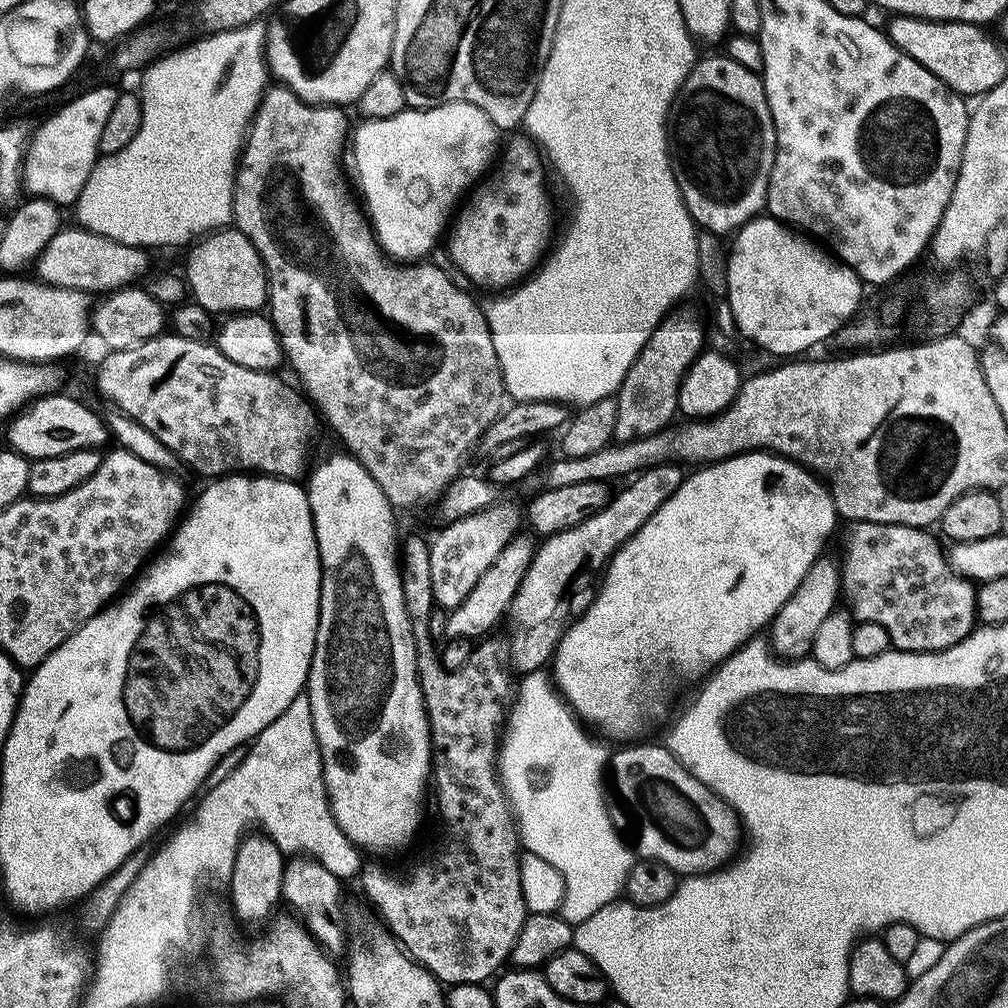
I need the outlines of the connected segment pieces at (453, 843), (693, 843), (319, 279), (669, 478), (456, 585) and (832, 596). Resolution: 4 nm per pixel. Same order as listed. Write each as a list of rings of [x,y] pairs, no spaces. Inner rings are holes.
[[[499,771],[492,776],[492,788],[437,788],[434,798],[444,823],[444,841],[440,849],[429,860],[422,861],[409,876],[399,876],[380,864],[372,864],[369,868],[367,865],[362,872],[364,892],[369,902],[380,911],[379,919],[384,927],[410,959],[422,965],[441,985],[484,986],[505,967],[504,962],[506,964],[511,959],[512,950],[530,915],[520,877],[520,833],[508,807],[508,796],[500,785]]]
[[[640,744],[637,748],[624,748],[620,753],[617,751],[611,757],[610,775],[606,780],[606,796],[610,801],[613,826],[616,828],[617,834],[632,849],[635,855],[640,860],[656,860],[660,864],[670,866],[670,870],[674,870],[681,877],[691,878],[694,876],[706,876],[710,872],[719,872],[727,868],[733,860],[737,859],[738,853],[741,851],[742,840],[740,844],[740,836],[742,837],[742,825],[736,811],[722,798],[718,798],[718,794],[710,791],[705,784],[698,782],[698,778],[694,778],[694,774],[687,772],[684,765],[676,761],[676,756],[666,746],[660,745],[659,748],[656,744]]]
[[[283,86],[269,87],[264,94],[264,101],[261,102],[260,108],[256,115],[252,118],[252,126],[248,129],[248,138],[244,141],[244,151],[240,154],[240,162],[236,169],[236,189],[234,190],[234,202],[232,203],[232,218],[235,227],[242,234],[246,234],[246,238],[250,238],[250,242],[254,242],[254,246],[258,250],[258,254],[264,259],[264,265],[268,271],[268,283],[270,285],[270,319],[276,326],[277,332],[280,333],[280,339],[283,343],[286,353],[287,363],[292,363],[297,374],[304,379],[304,384],[308,387],[307,395],[314,401],[315,407],[328,418],[328,424],[336,431],[336,436],[345,444],[347,451],[356,459],[359,464],[370,474],[370,478],[374,478],[374,482],[378,482],[378,486],[382,486],[382,494],[386,494],[386,498],[392,503],[393,509],[401,510],[400,508],[420,508],[423,504],[435,505],[437,501],[443,497],[444,493],[451,488],[455,480],[459,480],[462,473],[465,471],[464,463],[468,460],[468,455],[475,448],[481,447],[484,435],[490,430],[490,426],[494,426],[494,422],[498,422],[500,417],[506,411],[506,389],[504,387],[504,372],[500,369],[498,362],[498,350],[494,350],[494,338],[490,334],[488,326],[488,318],[483,307],[476,305],[475,295],[464,292],[458,286],[454,286],[454,282],[448,277],[441,268],[437,268],[431,262],[416,262],[411,266],[401,266],[399,263],[393,262],[386,255],[383,248],[380,246],[380,241],[376,238],[376,233],[372,231],[372,225],[365,213],[362,211],[361,205],[355,204],[352,201],[352,196],[348,193],[348,184],[344,181],[344,176],[340,173],[340,155],[344,152],[344,143],[349,143],[350,128],[348,132],[348,120],[344,117],[345,109],[340,106],[321,106],[318,104],[307,104],[304,100],[298,98],[298,94],[294,94],[291,90]],[[392,280],[401,280],[402,283],[397,288],[392,288]]]
[[[659,464],[657,468],[649,468],[629,483],[633,484],[628,492],[616,496],[596,516],[556,536],[547,537],[535,549],[532,564],[524,578],[524,584],[532,584],[532,589],[524,586],[511,604],[512,649],[508,648],[506,652],[511,667],[513,664],[520,674],[527,674],[551,665],[560,640],[568,632],[570,621],[577,613],[583,614],[589,603],[596,599],[597,578],[603,577],[608,563],[620,548],[626,546],[626,542],[630,542],[630,538],[634,538],[638,530],[642,530],[642,526],[646,526],[646,522],[650,522],[650,518],[654,518],[654,514],[658,514],[658,510],[662,510],[670,498],[674,498],[674,494],[678,494],[685,479],[685,469],[675,464]],[[571,592],[576,597],[568,600]]]
[[[500,502],[488,508],[486,511],[471,515],[470,518],[459,520],[452,525],[445,525],[442,532],[433,539],[431,543],[430,565],[432,577],[432,590],[434,590],[434,602],[439,609],[447,612],[454,611],[460,607],[472,594],[475,586],[480,582],[481,578],[493,568],[493,565],[503,554],[506,547],[517,537],[516,531],[520,524],[522,526],[522,514],[512,504],[504,504]]]
[[[822,556],[816,560],[802,585],[792,595],[790,602],[777,614],[770,628],[770,644],[773,653],[784,660],[807,659],[812,652],[814,640],[826,618],[837,609],[842,594],[843,577],[839,563]]]

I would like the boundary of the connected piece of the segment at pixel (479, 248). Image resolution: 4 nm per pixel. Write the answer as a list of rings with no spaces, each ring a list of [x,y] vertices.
[[[523,139],[503,149],[502,159],[495,165],[494,171],[467,197],[450,228],[452,241],[446,245],[447,251],[453,264],[472,279],[477,289],[511,290],[523,284],[543,265],[554,244],[552,231],[556,228],[556,216],[552,213],[552,200],[548,197],[548,184],[544,181],[546,164],[537,145],[531,139]]]

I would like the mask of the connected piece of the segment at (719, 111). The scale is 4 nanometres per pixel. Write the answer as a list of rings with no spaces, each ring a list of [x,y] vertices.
[[[712,56],[709,60],[701,59],[692,73],[688,75],[688,81],[682,86],[682,90],[676,95],[676,102],[672,106],[670,113],[670,123],[668,126],[668,142],[670,145],[670,155],[672,158],[672,173],[676,176],[676,181],[680,187],[680,193],[684,195],[684,205],[688,207],[688,213],[692,216],[692,221],[696,223],[697,229],[713,232],[716,236],[724,236],[727,232],[736,234],[744,225],[751,223],[756,217],[768,207],[768,191],[770,182],[774,174],[774,162],[776,161],[776,127],[774,118],[770,110],[768,95],[764,89],[763,79],[756,76],[744,64],[739,64],[736,60],[731,60],[728,56]]]

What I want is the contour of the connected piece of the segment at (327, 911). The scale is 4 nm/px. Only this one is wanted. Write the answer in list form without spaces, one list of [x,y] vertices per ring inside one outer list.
[[[292,858],[287,861],[284,870],[283,903],[289,904],[291,911],[297,920],[308,929],[309,934],[319,942],[321,948],[329,954],[343,953],[346,948],[346,936],[344,940],[344,890],[340,879],[330,870],[319,864],[314,858]]]

